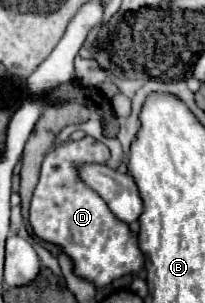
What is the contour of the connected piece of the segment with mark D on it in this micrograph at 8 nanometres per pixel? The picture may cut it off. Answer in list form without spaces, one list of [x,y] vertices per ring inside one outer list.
[[[94,137],[64,141],[48,151],[42,163],[40,181],[34,189],[28,221],[38,239],[58,245],[72,259],[72,273],[94,287],[106,287],[114,279],[138,273],[144,267],[144,255],[130,227],[114,217],[104,199],[82,183],[78,165],[106,163],[110,149]]]

